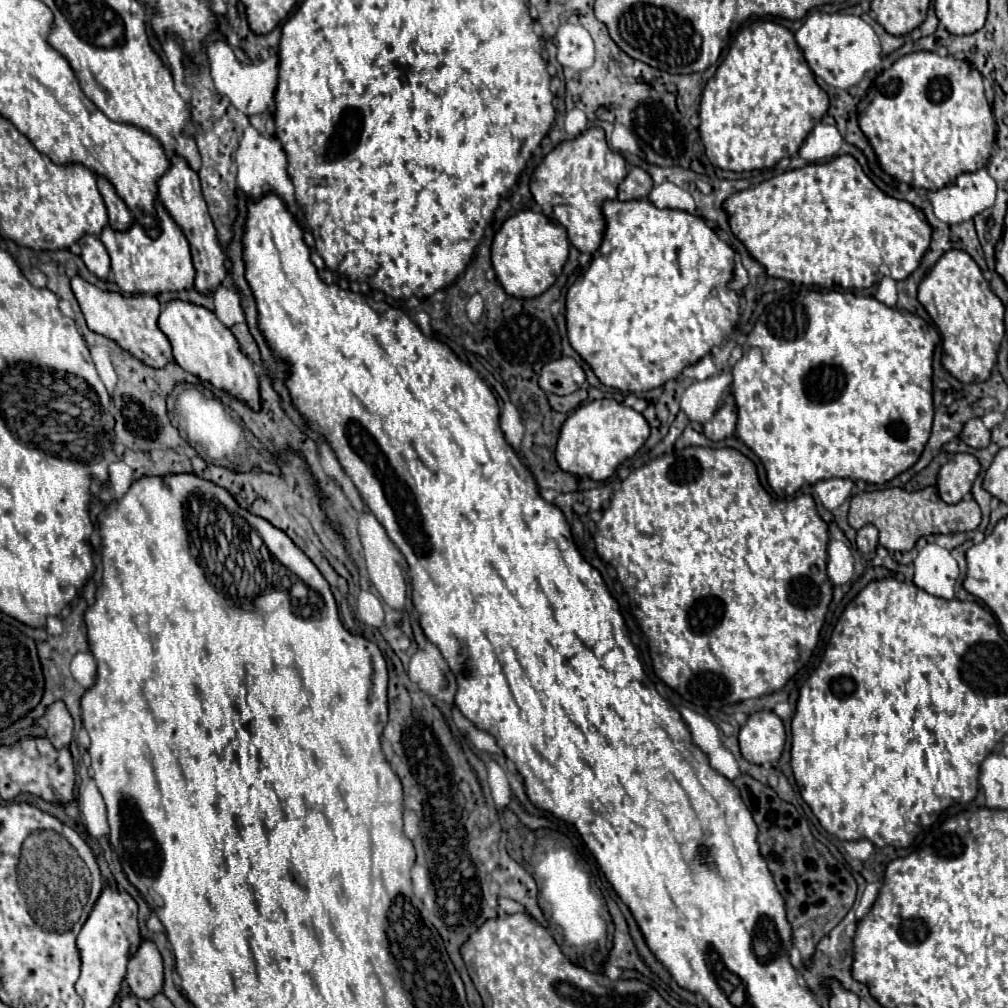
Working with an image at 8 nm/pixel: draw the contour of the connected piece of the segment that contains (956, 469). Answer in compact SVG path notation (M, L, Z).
M951 454L949 462L939 470L939 496L947 504L957 504L971 492L979 470L979 460L973 454Z

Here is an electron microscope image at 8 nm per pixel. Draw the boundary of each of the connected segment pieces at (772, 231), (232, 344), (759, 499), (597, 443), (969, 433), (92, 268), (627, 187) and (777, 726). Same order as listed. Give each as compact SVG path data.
M851 154L773 176L751 190L733 194L725 208L731 216L733 234L767 268L769 276L819 288L871 288L883 276L903 280L919 266L931 242L931 226L925 214L913 204L881 192Z
M171 300L161 316L159 316L159 328L169 338L173 346L175 362L189 374L213 384L215 388L227 392L229 396L235 396L237 400L245 402L251 410L259 410L259 380L253 372L251 360L241 352L241 346L237 338L231 334L231 330L215 316L215 312L195 306L183 300Z
M685 448L675 454L665 454L651 464L631 472L621 488L613 494L611 504L603 510L601 520L597 522L597 532L593 536L599 556L609 562L619 580L631 590L631 610L649 640L649 656L653 660L653 670L657 668L657 676L673 690L681 694L687 702L705 708L725 708L739 704L741 700L759 698L781 690L787 680L811 658L821 626L825 622L825 614L829 602L833 598L833 586L827 578L827 544L829 532L827 524L815 510L815 500L809 494L788 500L775 499L761 486L755 464L733 448Z
M615 398L595 400L595 402L579 406L563 422L559 442L557 442L557 450L555 450L555 458L561 466L561 470L565 470L565 472L571 472L575 476L589 476L593 480L607 480L617 472L626 459L632 457L645 444L647 438L649 438L649 424L643 418L643 414L635 412L629 406L623 406Z
M971 418L961 432L961 440L971 448L985 448L991 442L989 430L983 426L981 418Z
M89 234L79 240L79 246L81 246L81 258L85 266L89 268L89 272L93 272L101 280L107 280L111 264L109 264L109 254L103 242L97 236Z
M637 166L629 168L627 178L619 186L619 200L635 200L635 198L647 198L653 188L651 176Z
M761 710L749 716L741 726L739 746L745 760L753 764L775 764L785 746L785 726L771 710Z

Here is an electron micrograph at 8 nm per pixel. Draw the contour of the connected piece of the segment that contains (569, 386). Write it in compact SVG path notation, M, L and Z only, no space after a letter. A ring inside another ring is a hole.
M559 358L543 366L539 376L539 386L551 394L571 394L577 388L587 384L585 370L573 358Z

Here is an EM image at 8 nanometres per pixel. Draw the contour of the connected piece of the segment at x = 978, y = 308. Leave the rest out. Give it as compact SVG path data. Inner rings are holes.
M963 250L945 252L919 284L919 302L943 338L943 366L959 382L985 382L997 362L997 350L1005 334L1003 302L991 292L975 260Z

